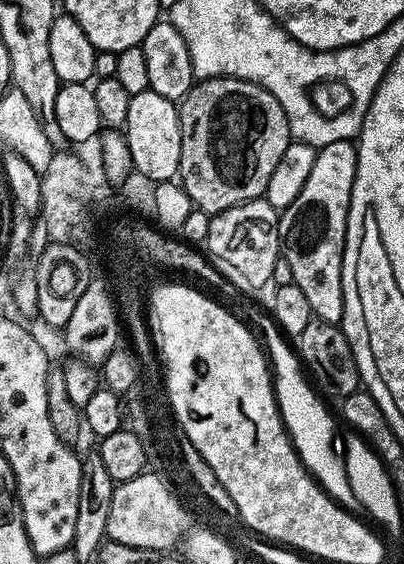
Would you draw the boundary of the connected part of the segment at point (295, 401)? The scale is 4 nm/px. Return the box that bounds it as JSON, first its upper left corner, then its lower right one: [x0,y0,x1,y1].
[268,348,363,513]

